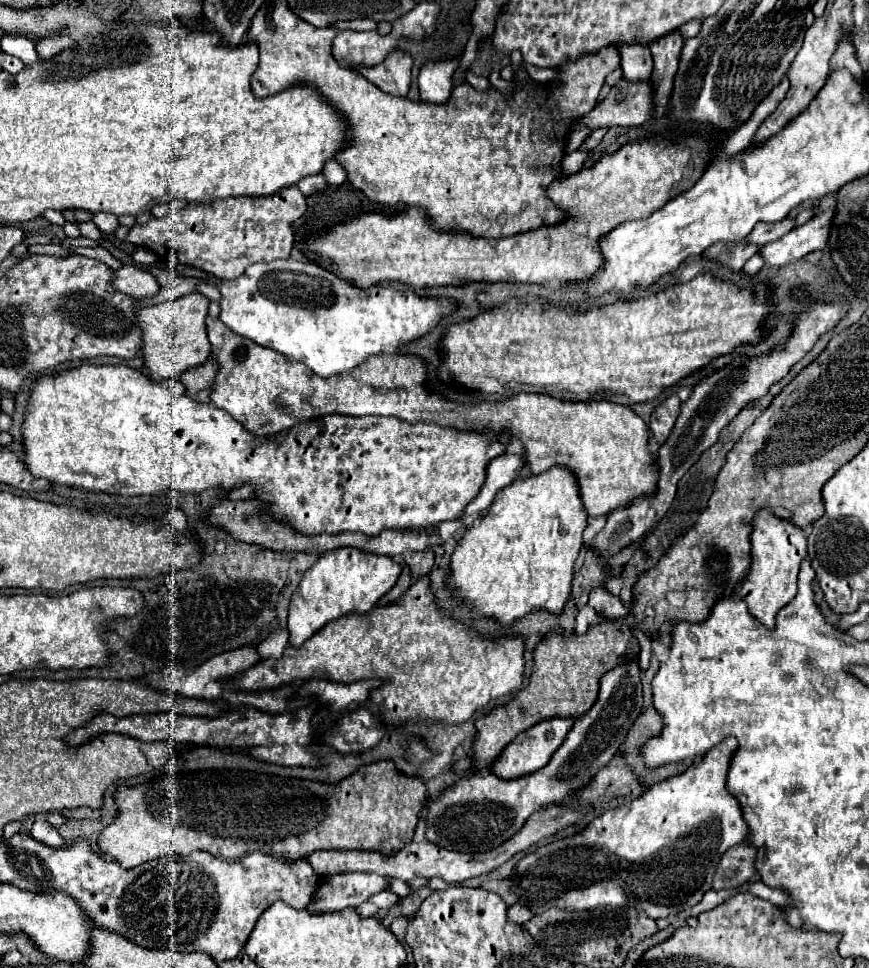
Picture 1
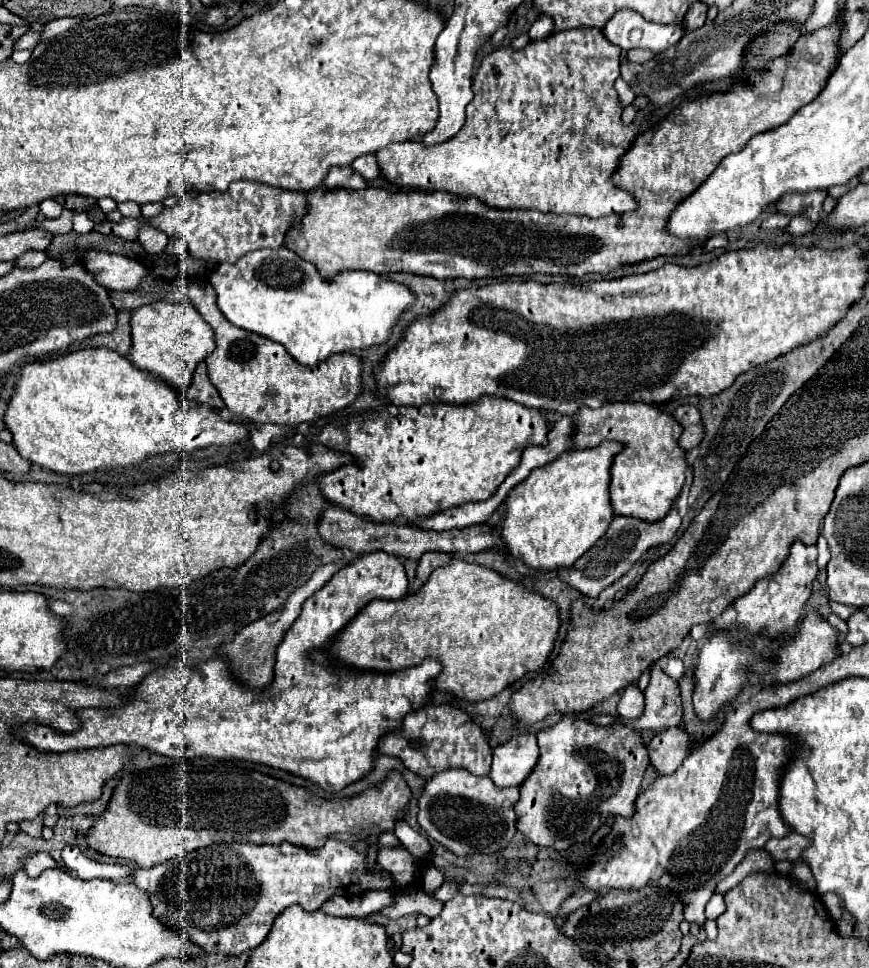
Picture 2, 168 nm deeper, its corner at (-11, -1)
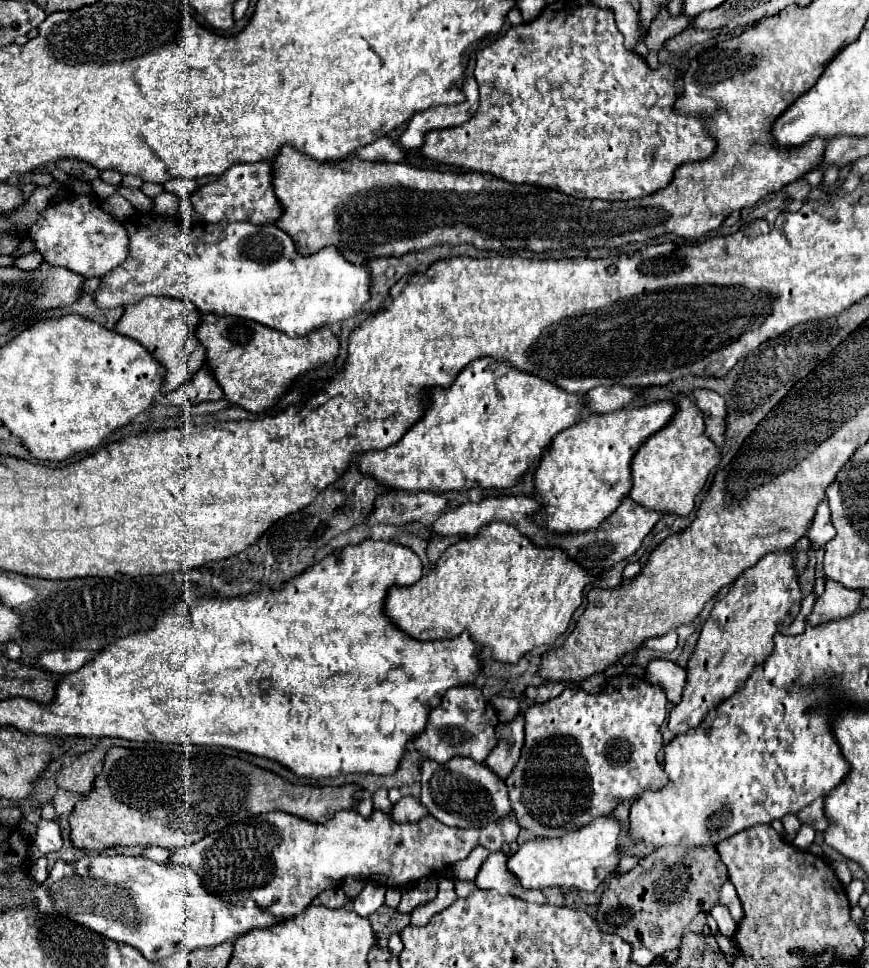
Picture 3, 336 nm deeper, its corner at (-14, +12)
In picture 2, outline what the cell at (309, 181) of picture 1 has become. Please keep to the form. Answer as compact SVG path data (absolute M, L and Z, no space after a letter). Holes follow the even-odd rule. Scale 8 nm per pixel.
M336 167L330 169L326 181L324 181L326 189L364 189L368 187L368 181L356 173L352 167Z

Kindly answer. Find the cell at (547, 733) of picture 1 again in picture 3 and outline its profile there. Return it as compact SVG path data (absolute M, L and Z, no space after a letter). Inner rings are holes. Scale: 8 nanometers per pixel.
M517 716L511 720L511 724L499 724L497 726L497 746L487 756L487 766L499 776L507 778L511 770L515 768L515 762L519 762L519 754L523 748L523 716Z

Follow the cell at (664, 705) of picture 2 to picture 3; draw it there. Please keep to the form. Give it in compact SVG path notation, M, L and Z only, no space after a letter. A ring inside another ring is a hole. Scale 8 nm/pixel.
M655 658L649 662L645 676L647 676L647 682L651 682L653 686L659 686L665 692L665 696L671 704L679 704L685 682L687 682L685 668L681 668L679 664L671 662L671 660Z

